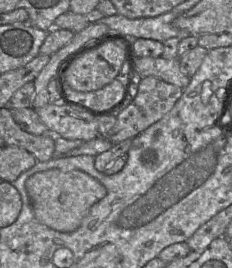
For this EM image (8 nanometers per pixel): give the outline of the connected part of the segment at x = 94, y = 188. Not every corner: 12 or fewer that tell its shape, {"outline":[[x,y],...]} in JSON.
{"outline":[[80,170],[27,179],[37,221],[75,231],[106,188]]}

